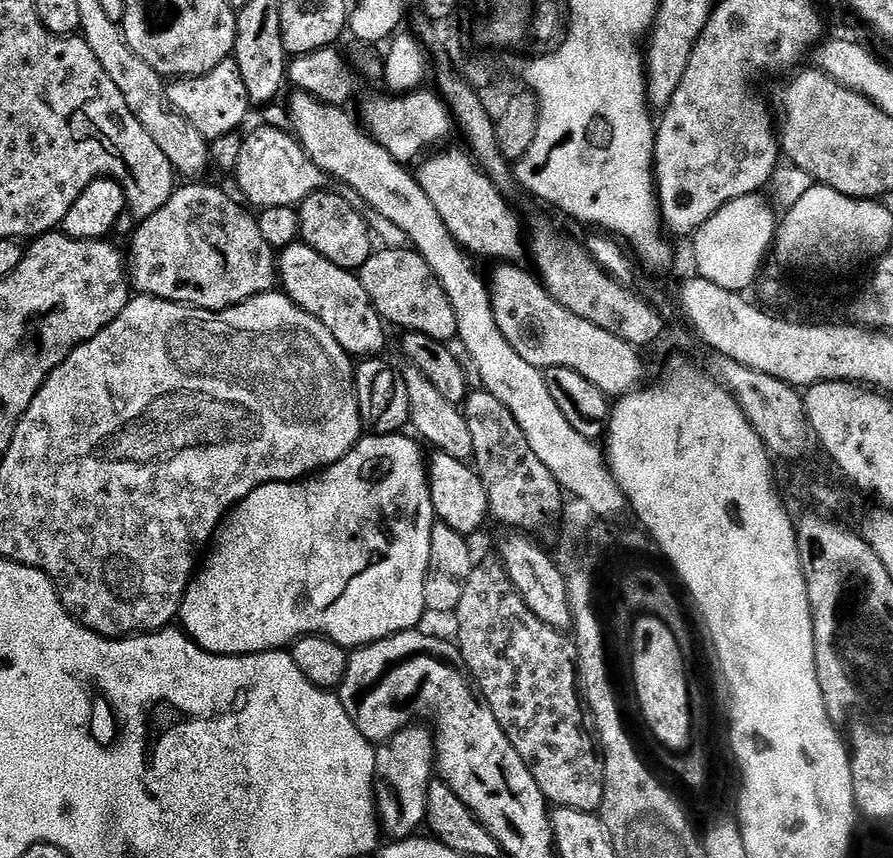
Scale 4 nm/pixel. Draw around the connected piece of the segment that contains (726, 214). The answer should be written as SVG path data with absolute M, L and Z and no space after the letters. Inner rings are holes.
M761 193L746 195L736 198L726 205L693 235L694 252L697 275L706 281L721 286L722 289L731 292L745 293L751 285L757 283L760 274L758 270L764 260L764 256L771 249L775 241L778 218L774 216L775 209L771 201ZM774 211L774 212L773 212ZM720 248L724 250L724 256L720 256ZM728 248L732 256L728 256Z

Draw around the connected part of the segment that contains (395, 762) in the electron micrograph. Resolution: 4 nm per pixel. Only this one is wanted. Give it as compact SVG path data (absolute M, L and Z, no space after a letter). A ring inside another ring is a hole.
M411 724L396 732L391 739L384 741L376 751L376 775L379 784L377 791L377 807L380 811L383 831L392 836L391 839L411 839L420 826L427 821L428 790L435 773L435 735L433 731L422 727L422 724Z

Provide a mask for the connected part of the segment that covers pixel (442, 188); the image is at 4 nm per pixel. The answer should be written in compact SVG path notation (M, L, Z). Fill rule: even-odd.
M461 147L462 149L451 148L429 155L419 165L419 168L421 168L420 172L418 171L418 179L422 190L430 196L430 201L438 210L438 214L442 216L450 234L460 244L464 252L476 258L477 256L489 256L490 259L496 260L492 262L519 261L518 258L523 252L525 255L526 240L525 237L524 240L520 237L520 220L516 217L515 210L504 201L505 193L496 187L496 184L488 177L487 172L481 169L479 163L463 147Z

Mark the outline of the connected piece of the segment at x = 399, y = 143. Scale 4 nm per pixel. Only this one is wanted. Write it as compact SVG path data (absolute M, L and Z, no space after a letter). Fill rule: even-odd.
M424 91L388 94L385 95L385 100L372 100L364 108L363 123L372 139L380 143L397 162L405 166L412 166L412 163L415 165L425 154L447 145L452 132L454 136L454 121L448 105L435 91Z

